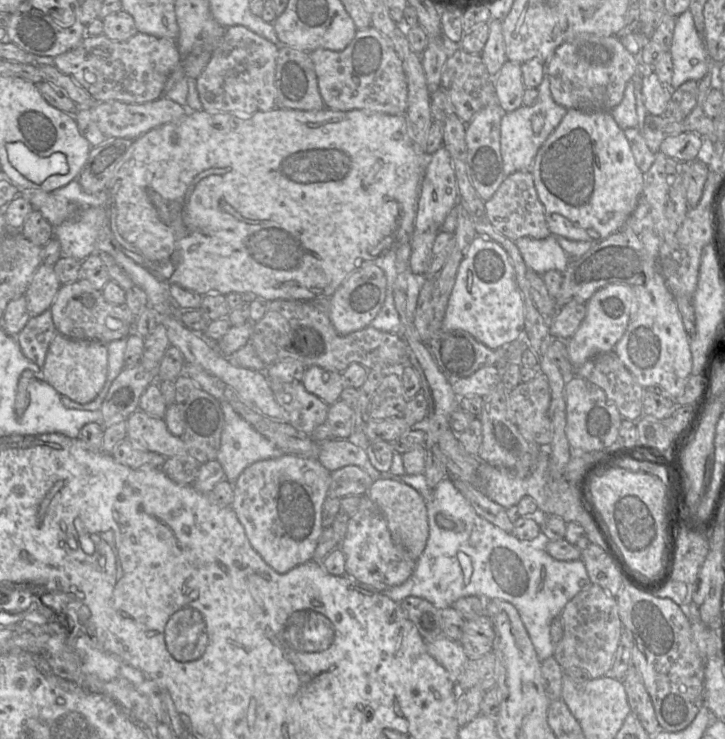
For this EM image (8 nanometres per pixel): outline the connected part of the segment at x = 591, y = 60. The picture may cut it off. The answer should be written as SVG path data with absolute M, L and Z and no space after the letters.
M581 34L574 40L564 42L555 50L546 61L546 74L550 82L550 91L554 101L566 109L581 111L610 112L620 104L623 99L627 83L638 73L642 75L648 69L640 63L638 57L631 54L621 43L618 36L597 36L594 34Z

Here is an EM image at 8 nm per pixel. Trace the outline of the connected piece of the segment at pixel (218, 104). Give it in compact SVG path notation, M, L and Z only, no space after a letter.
M242 25L227 27L209 62L196 79L203 110L251 115L276 107L277 57L278 48L264 37Z

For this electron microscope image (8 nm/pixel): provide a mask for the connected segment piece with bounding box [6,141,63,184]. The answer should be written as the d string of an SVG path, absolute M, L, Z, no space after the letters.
M20 141L6 144L7 155L12 166L28 180L40 184L52 174L63 172L63 155L41 157L33 153Z

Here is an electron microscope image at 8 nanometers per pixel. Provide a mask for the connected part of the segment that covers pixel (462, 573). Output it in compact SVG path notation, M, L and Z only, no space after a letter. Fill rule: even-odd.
M424 473L395 475L388 479L408 484L424 498L429 535L412 575L403 584L382 593L398 603L410 596L423 598L438 609L451 607L457 599L466 596L509 602L517 609L538 659L542 662L552 657L555 651L550 636L553 619L560 617L565 605L591 585L584 563L581 560L557 560L546 552L541 541L521 541L482 518L454 486L451 478L443 479L435 488L428 486ZM438 514L462 521L464 530L454 532L441 528L436 521Z

